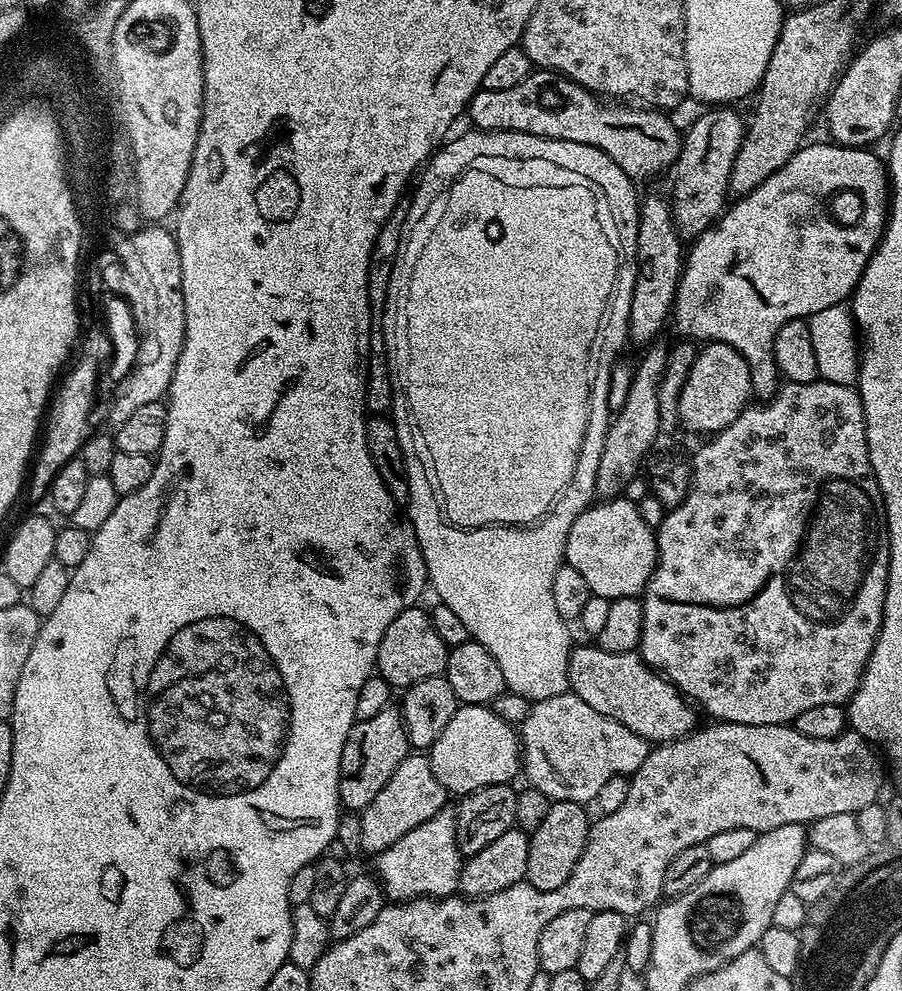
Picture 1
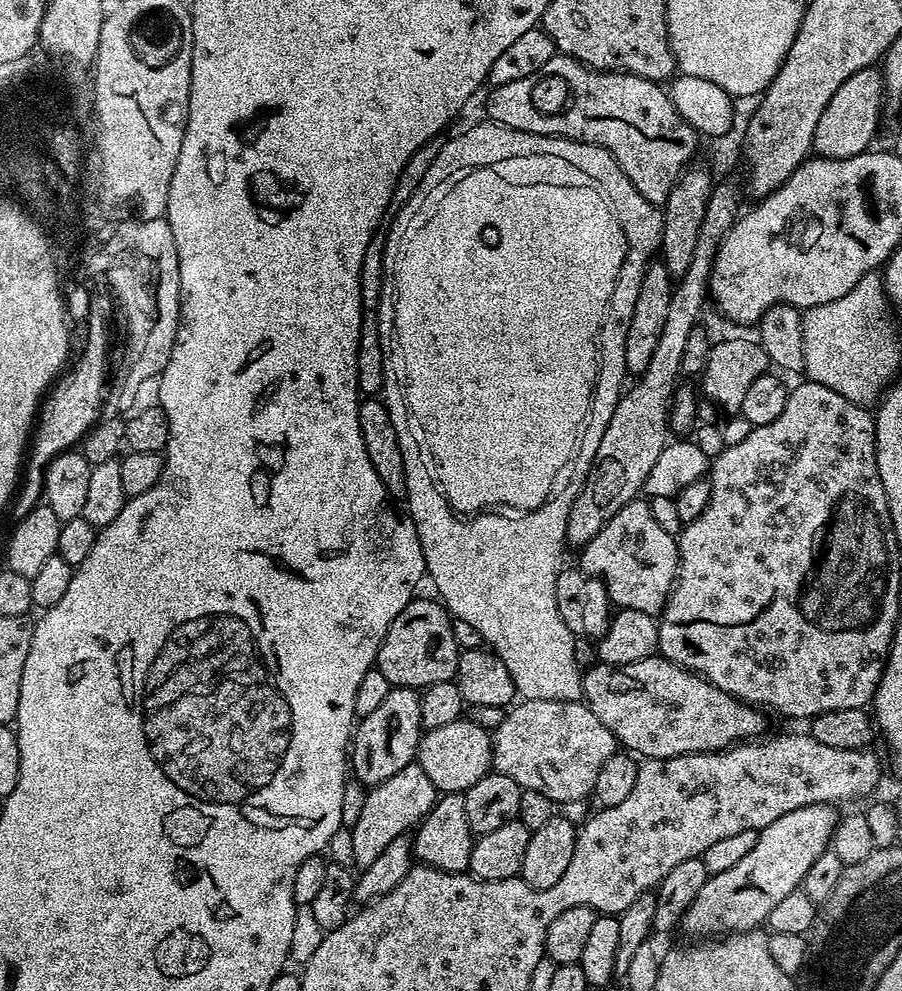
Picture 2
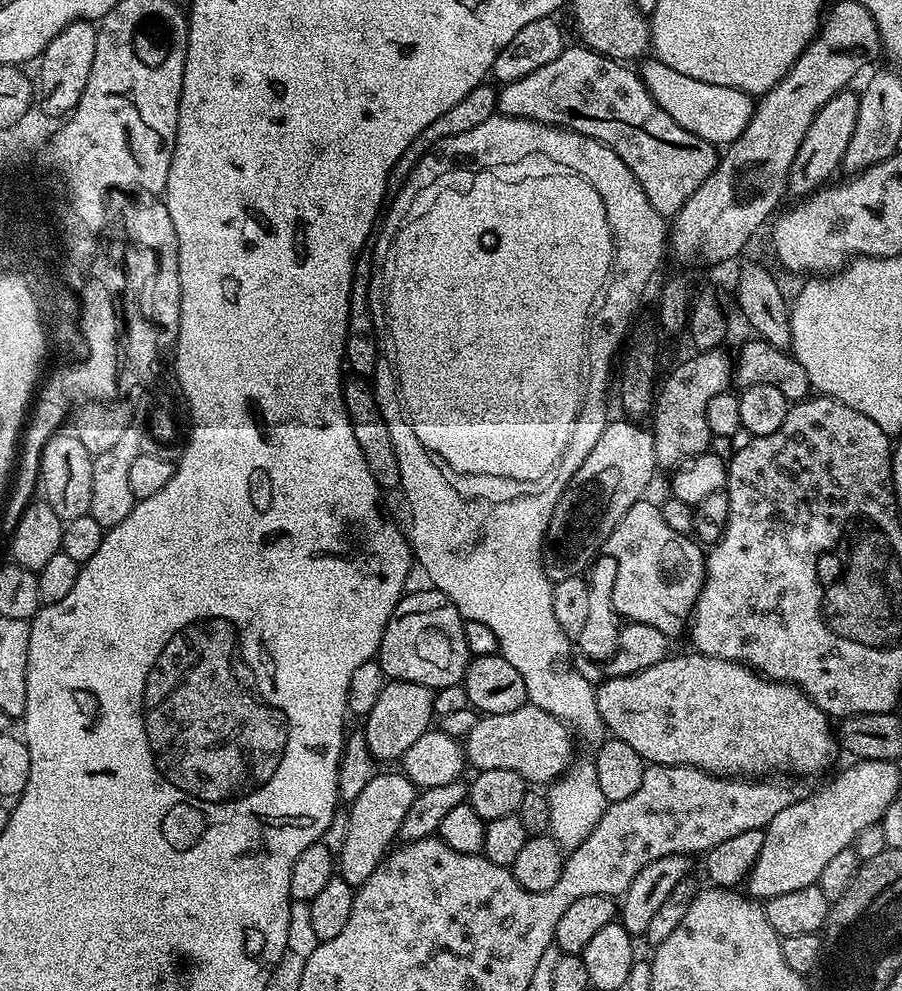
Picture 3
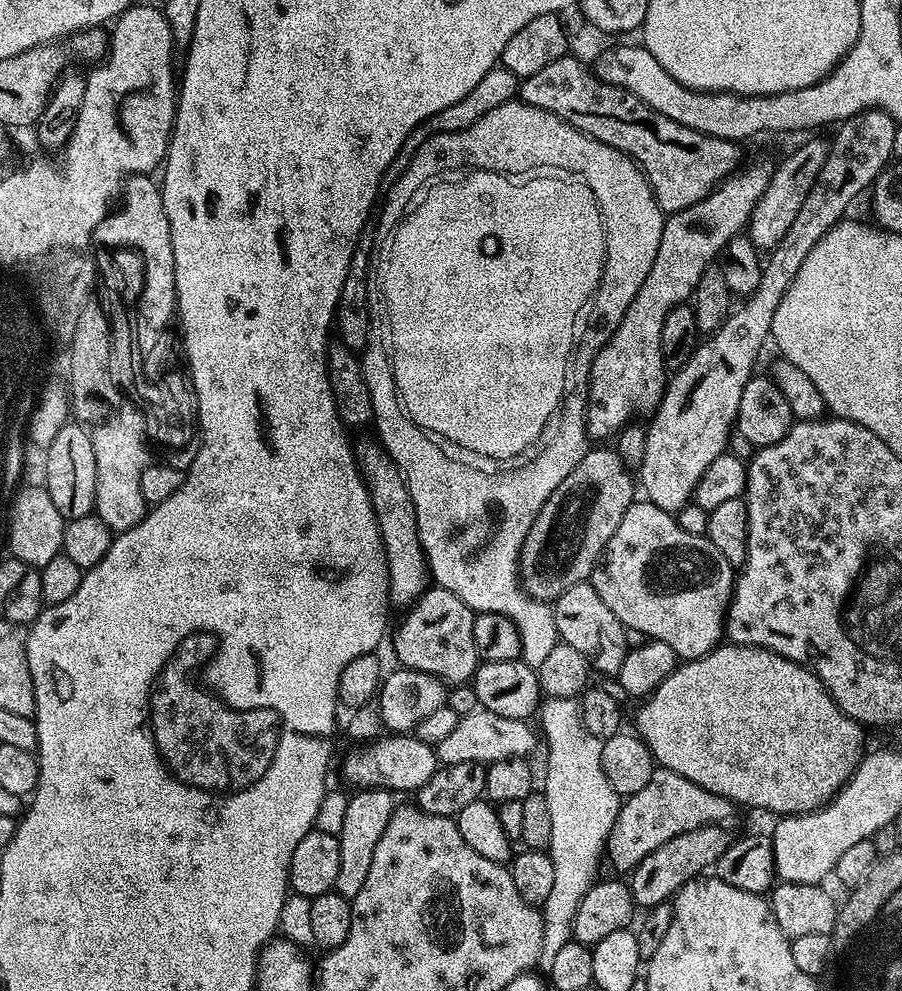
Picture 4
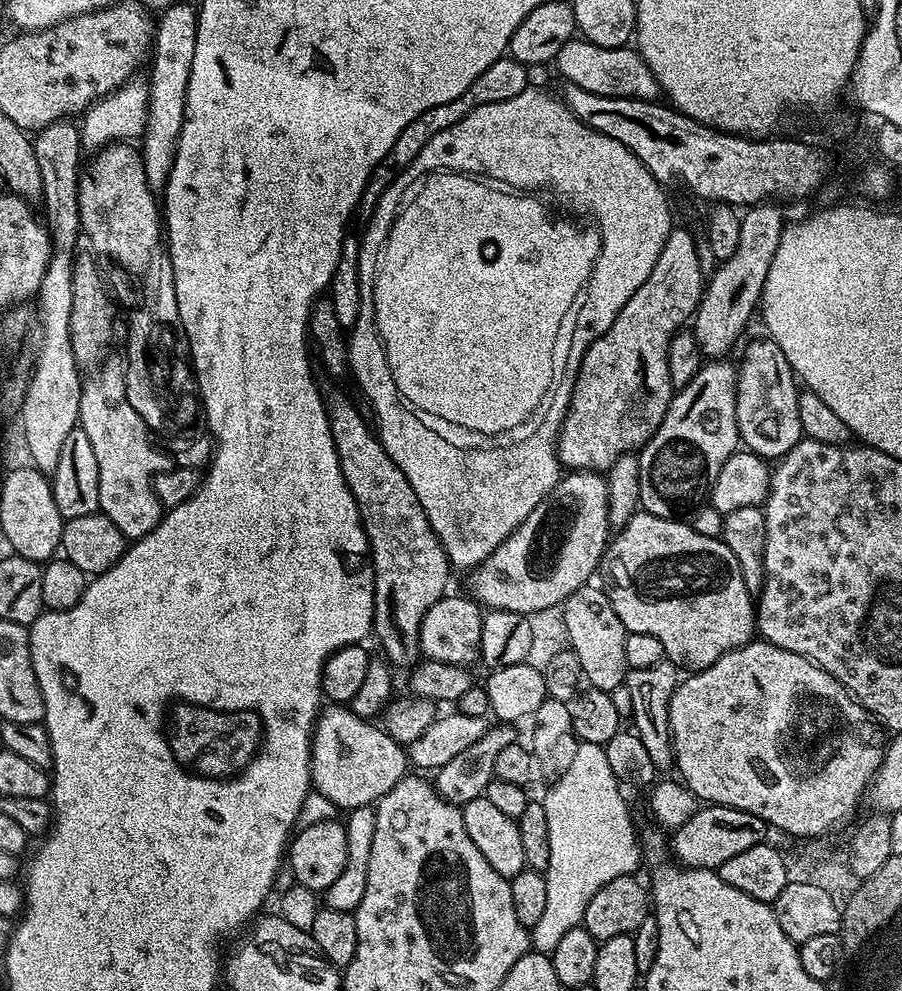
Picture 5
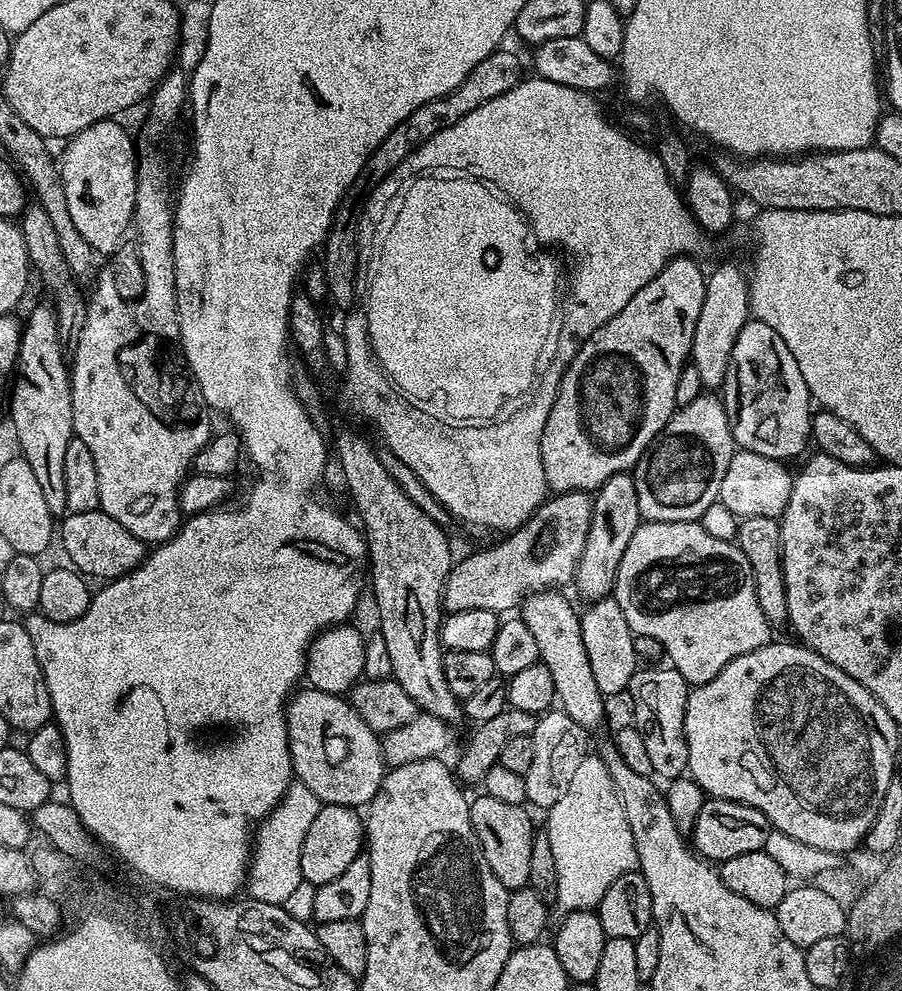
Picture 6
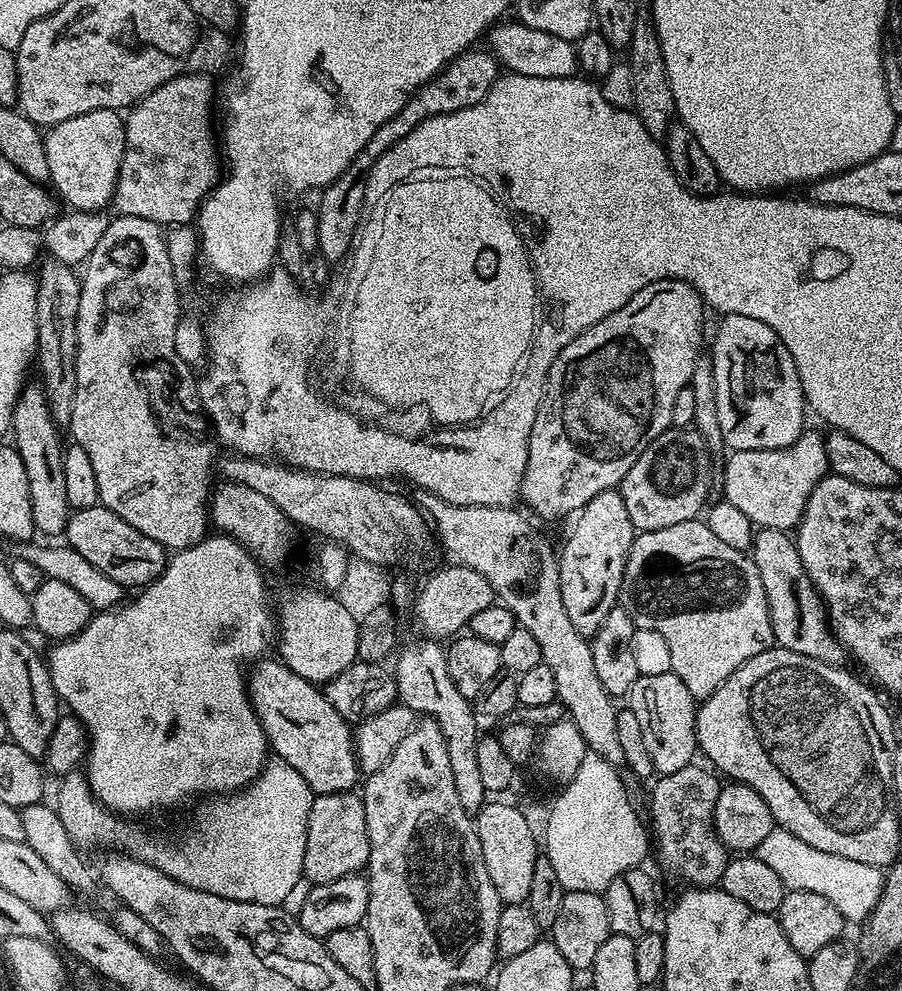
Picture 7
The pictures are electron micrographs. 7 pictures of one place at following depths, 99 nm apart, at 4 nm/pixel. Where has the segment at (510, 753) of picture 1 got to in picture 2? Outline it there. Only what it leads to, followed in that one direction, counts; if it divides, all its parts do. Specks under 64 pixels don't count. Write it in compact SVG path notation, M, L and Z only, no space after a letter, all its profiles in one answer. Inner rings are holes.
M467 718L450 722L450 726L427 729L420 737L415 763L420 764L422 770L426 770L426 778L434 782L437 793L463 794L492 768L492 737L489 729L478 726Z

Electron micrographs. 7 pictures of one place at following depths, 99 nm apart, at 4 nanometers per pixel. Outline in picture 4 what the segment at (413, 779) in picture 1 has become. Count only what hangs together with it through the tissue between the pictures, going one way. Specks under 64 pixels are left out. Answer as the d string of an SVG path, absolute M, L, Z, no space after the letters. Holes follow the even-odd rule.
M362 788L353 791L348 797L346 815L340 831L340 849L338 850L338 878L335 891L339 896L349 898L362 890L370 871L370 861L374 858L374 846L382 838L382 832L398 807L397 797L387 788Z

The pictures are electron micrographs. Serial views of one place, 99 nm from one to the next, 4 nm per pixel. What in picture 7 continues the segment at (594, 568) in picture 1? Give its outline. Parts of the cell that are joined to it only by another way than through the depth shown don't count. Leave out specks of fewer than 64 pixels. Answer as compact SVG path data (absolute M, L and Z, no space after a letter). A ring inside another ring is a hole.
M700 518L678 522L678 526L666 526L662 530L650 530L637 535L636 541L630 546L630 554L620 587L619 603L630 614L637 629L644 631L645 628L648 632L657 632L664 639L664 644L668 647L668 660L672 663L669 664L670 670L678 678L682 678L686 690L690 690L690 694L698 702L702 702L710 694L714 694L714 690L718 690L718 686L722 686L722 682L726 682L726 678L730 678L730 674L734 674L734 670L738 670L738 666L742 666L742 662L750 662L750 658L762 654L774 644L768 603L766 602L766 590L762 586L762 578L758 578L758 570L754 566L751 555L726 546L726 542L721 542L715 536L714 530L710 530L707 523Z

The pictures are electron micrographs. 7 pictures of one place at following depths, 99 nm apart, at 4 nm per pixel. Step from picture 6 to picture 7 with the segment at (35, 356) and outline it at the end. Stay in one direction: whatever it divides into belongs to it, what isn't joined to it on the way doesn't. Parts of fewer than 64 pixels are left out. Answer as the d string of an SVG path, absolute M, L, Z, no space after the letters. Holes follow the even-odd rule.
M36 382L30 384L20 389L20 397L16 399L16 405L12 411L10 432L13 437L16 435L14 447L26 466L26 478L30 482L30 508L34 514L36 532L44 536L63 537L68 531L70 509L66 502L66 482L62 475L60 461L61 429L50 414L50 406L43 387Z

